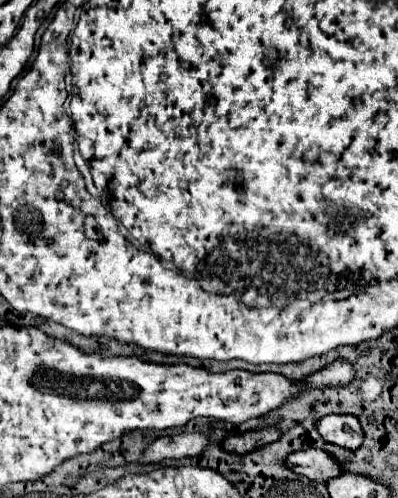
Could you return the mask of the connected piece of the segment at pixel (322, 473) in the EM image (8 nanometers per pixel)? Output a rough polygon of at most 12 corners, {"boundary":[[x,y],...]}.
{"boundary":[[317,448],[289,454],[287,464],[309,480],[327,482],[343,468]]}

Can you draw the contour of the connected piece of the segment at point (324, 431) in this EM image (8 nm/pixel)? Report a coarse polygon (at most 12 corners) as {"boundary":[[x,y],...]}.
{"boundary":[[331,414],[317,422],[325,442],[355,450],[363,444],[357,416]]}

